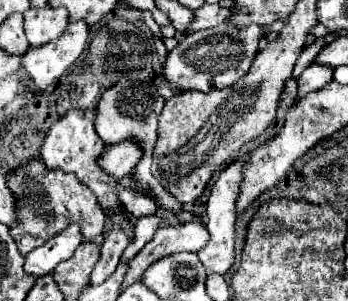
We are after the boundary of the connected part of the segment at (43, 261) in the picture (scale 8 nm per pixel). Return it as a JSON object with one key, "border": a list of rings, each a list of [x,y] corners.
{"border":[[[70,224],[60,234],[56,234],[54,238],[44,242],[42,246],[28,252],[24,270],[32,276],[52,274],[52,270],[60,262],[64,262],[66,258],[72,258],[72,252],[76,250],[76,246],[80,246],[80,242],[82,242],[80,228],[76,224]]]}

